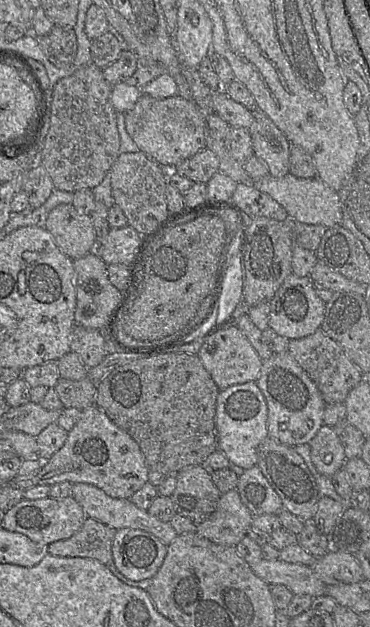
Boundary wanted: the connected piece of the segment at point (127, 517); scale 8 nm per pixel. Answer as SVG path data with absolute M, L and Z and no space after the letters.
M86 483L73 484L72 495L86 515L101 523L120 530L123 528L139 529L151 533L168 546L178 535L169 522L162 522L150 515L147 510L139 509L130 499L112 498L100 488Z

